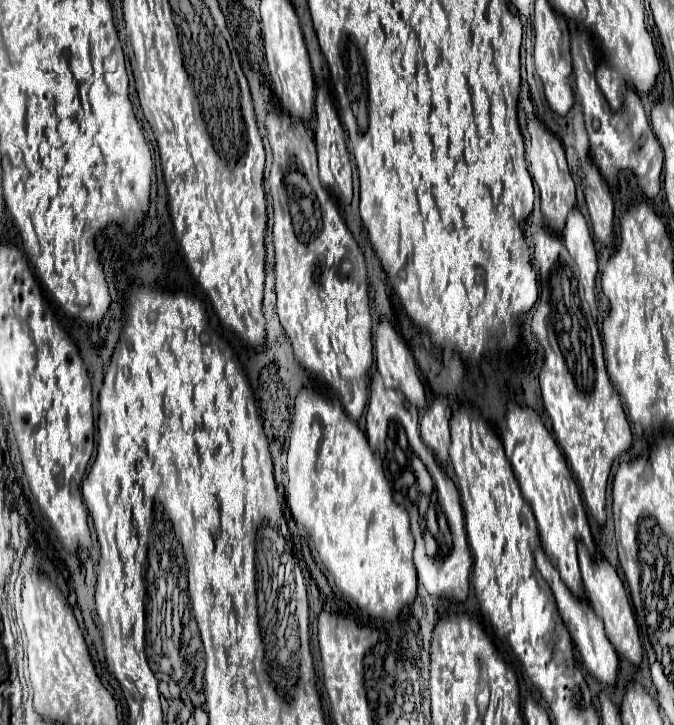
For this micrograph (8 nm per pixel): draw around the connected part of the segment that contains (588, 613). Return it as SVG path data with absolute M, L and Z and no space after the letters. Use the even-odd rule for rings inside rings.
M537 544L533 556L535 556L537 570L539 570L541 576L547 580L547 584L551 586L551 590L553 590L553 594L555 594L555 600L557 600L557 606L559 606L559 612L561 612L561 618L563 618L565 626L567 626L569 632L571 632L573 644L575 644L575 648L579 650L585 668L587 668L589 674L595 676L599 682L603 682L603 684L615 684L615 680L617 680L617 670L619 670L619 658L617 658L617 652L615 652L613 644L609 642L609 638L607 638L607 634L605 634L605 626L603 626L601 618L593 612L593 608L589 606L589 602L587 602L585 598L573 596L571 590L561 582L555 566L553 566L553 564L549 562L549 558L545 556L545 550L543 550L541 544Z

